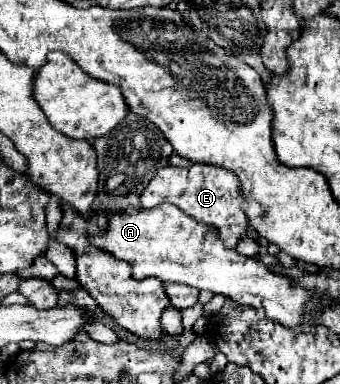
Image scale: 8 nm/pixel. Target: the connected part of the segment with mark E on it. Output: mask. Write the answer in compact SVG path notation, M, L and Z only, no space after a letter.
M192 164L188 168L166 166L150 180L140 196L142 208L154 208L158 204L174 204L194 220L216 228L218 238L226 248L236 248L238 240L246 236L246 214L242 210L242 196L238 194L238 178L220 166L212 164Z

